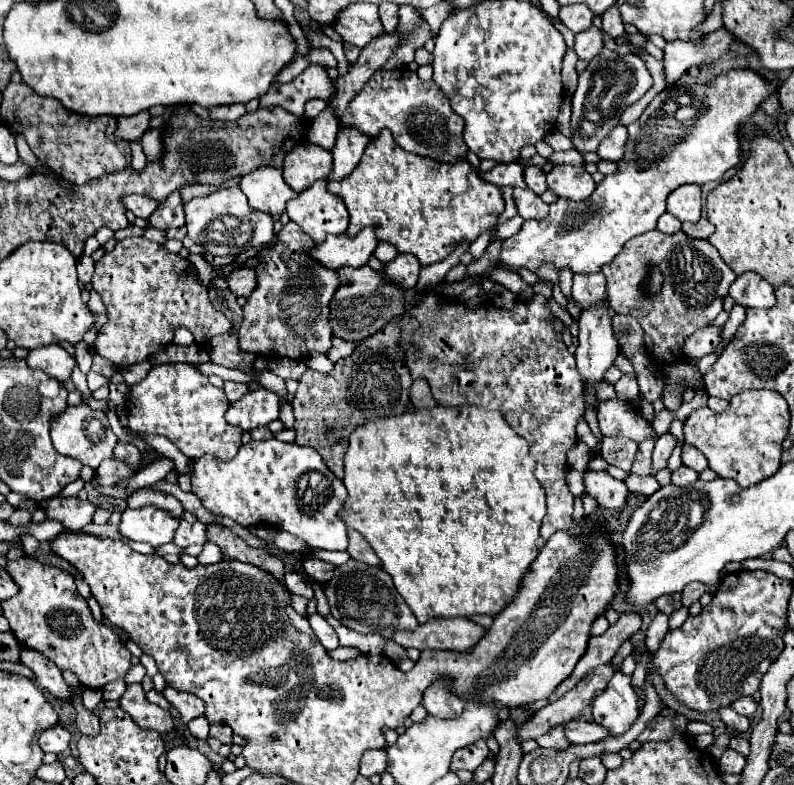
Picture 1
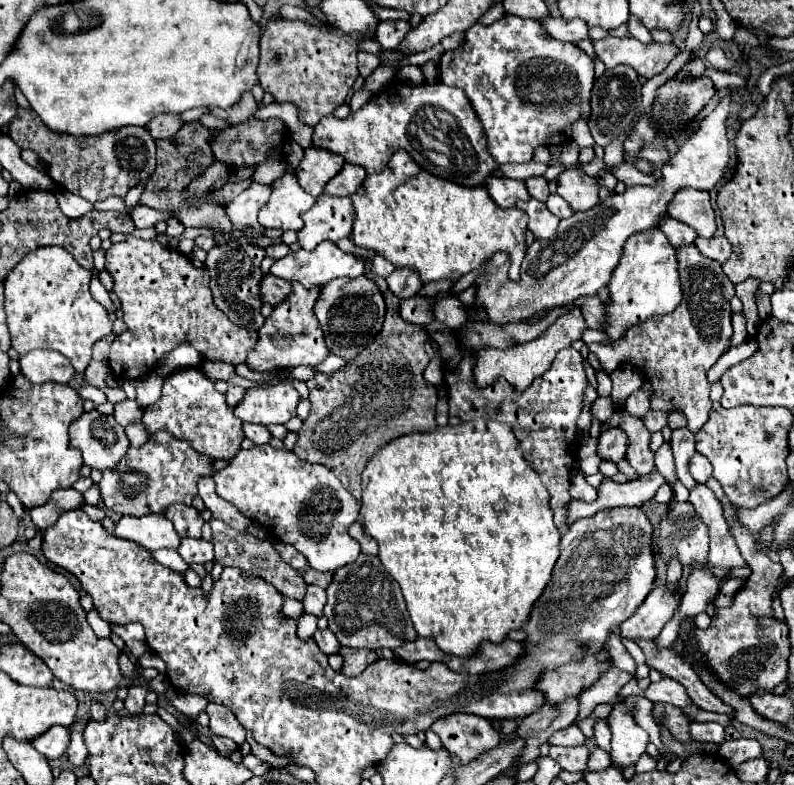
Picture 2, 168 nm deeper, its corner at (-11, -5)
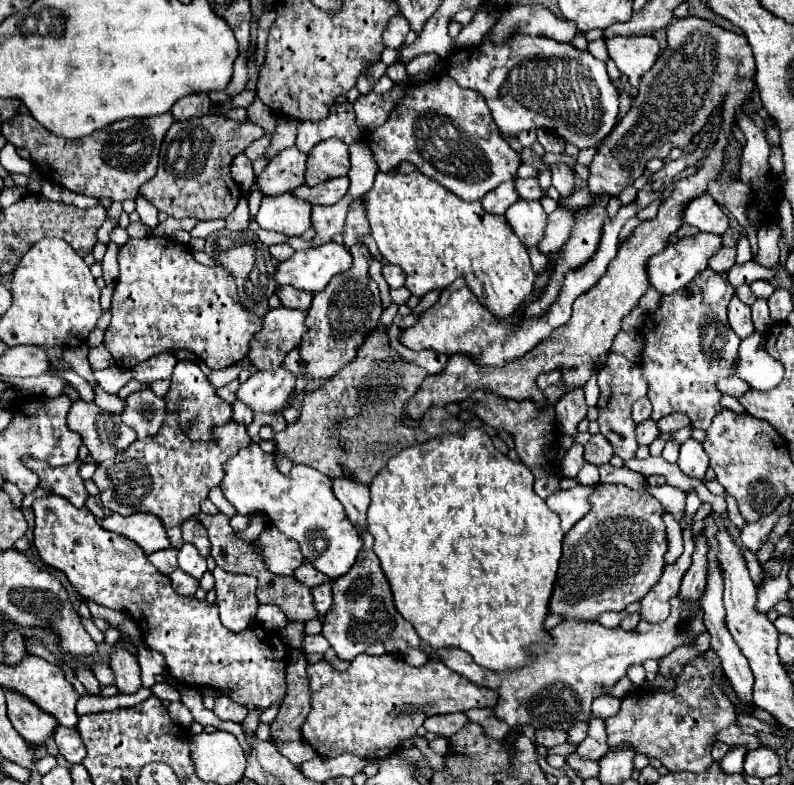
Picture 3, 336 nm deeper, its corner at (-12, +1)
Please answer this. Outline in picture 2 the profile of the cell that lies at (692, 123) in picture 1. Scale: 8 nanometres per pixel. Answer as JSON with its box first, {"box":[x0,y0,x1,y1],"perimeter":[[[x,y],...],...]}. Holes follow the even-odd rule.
{"box":[475,96,731,324],"perimeter":[[[731,96],[719,100],[715,110],[699,122],[697,130],[679,144],[677,152],[669,154],[669,162],[661,166],[661,178],[657,178],[655,184],[629,186],[625,192],[599,202],[597,208],[575,212],[571,218],[561,220],[555,236],[547,240],[533,240],[533,244],[527,246],[519,282],[513,282],[507,274],[511,266],[507,252],[491,256],[483,278],[475,280],[475,304],[485,306],[493,324],[509,324],[523,322],[535,312],[551,312],[555,306],[571,304],[577,296],[593,296],[599,288],[607,286],[623,256],[623,244],[627,238],[635,232],[657,228],[661,218],[667,216],[667,206],[679,188],[695,186],[699,190],[713,190],[721,182],[729,166],[727,118],[731,106]]]}

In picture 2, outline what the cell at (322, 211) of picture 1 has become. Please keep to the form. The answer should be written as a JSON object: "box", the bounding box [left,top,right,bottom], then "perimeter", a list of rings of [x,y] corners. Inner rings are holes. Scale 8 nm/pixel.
{"box":[299,194,355,250],"perimeter":[[[321,194],[311,210],[303,212],[305,226],[299,230],[299,244],[305,250],[313,250],[323,240],[337,242],[351,236],[355,222],[355,208],[351,198]]]}

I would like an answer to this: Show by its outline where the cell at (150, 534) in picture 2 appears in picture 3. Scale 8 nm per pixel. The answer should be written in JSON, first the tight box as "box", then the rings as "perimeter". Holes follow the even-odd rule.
{"box":[100,514,170,554],"perimeter":[[[110,514],[108,518],[100,520],[100,526],[104,530],[130,538],[144,550],[144,554],[152,554],[156,550],[164,550],[170,546],[166,530],[162,522],[156,520],[154,514],[130,514],[130,516]]]}

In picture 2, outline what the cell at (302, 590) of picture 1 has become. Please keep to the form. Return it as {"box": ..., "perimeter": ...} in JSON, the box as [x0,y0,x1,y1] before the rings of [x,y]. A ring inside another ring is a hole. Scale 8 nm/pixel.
{"box":[303,586,325,616],"perimeter":[[[307,586],[307,594],[303,598],[303,606],[305,612],[315,614],[315,616],[323,616],[323,606],[325,606],[325,590],[319,586]]]}

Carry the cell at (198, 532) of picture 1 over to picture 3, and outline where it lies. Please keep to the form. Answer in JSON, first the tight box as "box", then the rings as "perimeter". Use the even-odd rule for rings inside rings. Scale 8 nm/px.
{"box":[178,544,206,580],"perimeter":[[[182,544],[178,552],[178,562],[180,570],[194,576],[196,580],[200,580],[202,574],[206,572],[206,560],[200,554],[196,554],[196,548],[192,544]]]}

